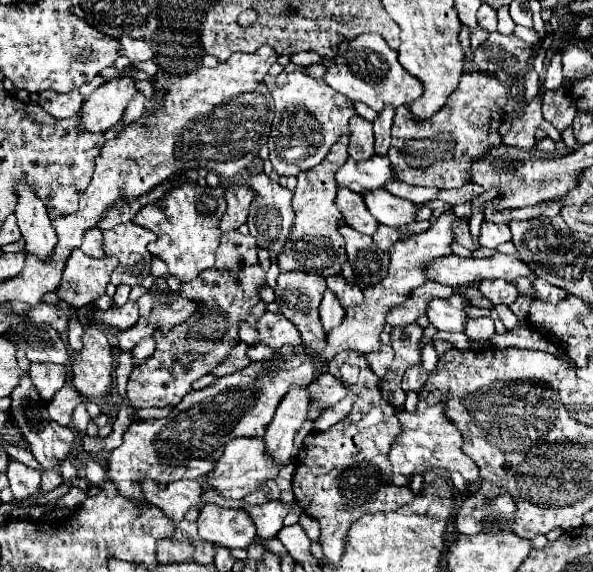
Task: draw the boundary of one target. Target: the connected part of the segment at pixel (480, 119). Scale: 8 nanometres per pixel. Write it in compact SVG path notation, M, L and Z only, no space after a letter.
M465 73L457 85L457 89L447 99L447 105L437 111L427 121L417 121L411 117L411 111L407 107L399 107L393 119L391 127L391 147L389 147L389 161L395 177L403 183L417 185L417 187L437 187L437 189L457 189L469 181L469 163L485 151L485 147L497 147L501 145L501 135L497 133L497 127L503 121L503 107L507 103L507 89L499 79L495 79L489 73Z

